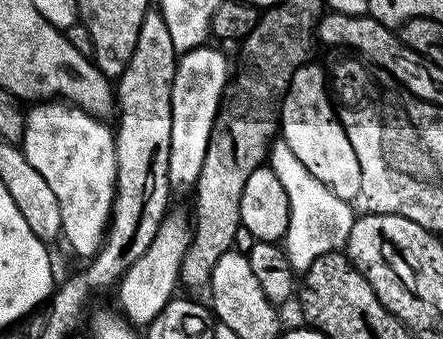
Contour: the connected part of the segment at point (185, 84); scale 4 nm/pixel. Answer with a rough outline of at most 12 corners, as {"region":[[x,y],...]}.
{"region":[[202,47],[173,77],[169,184],[196,186],[229,61]]}

